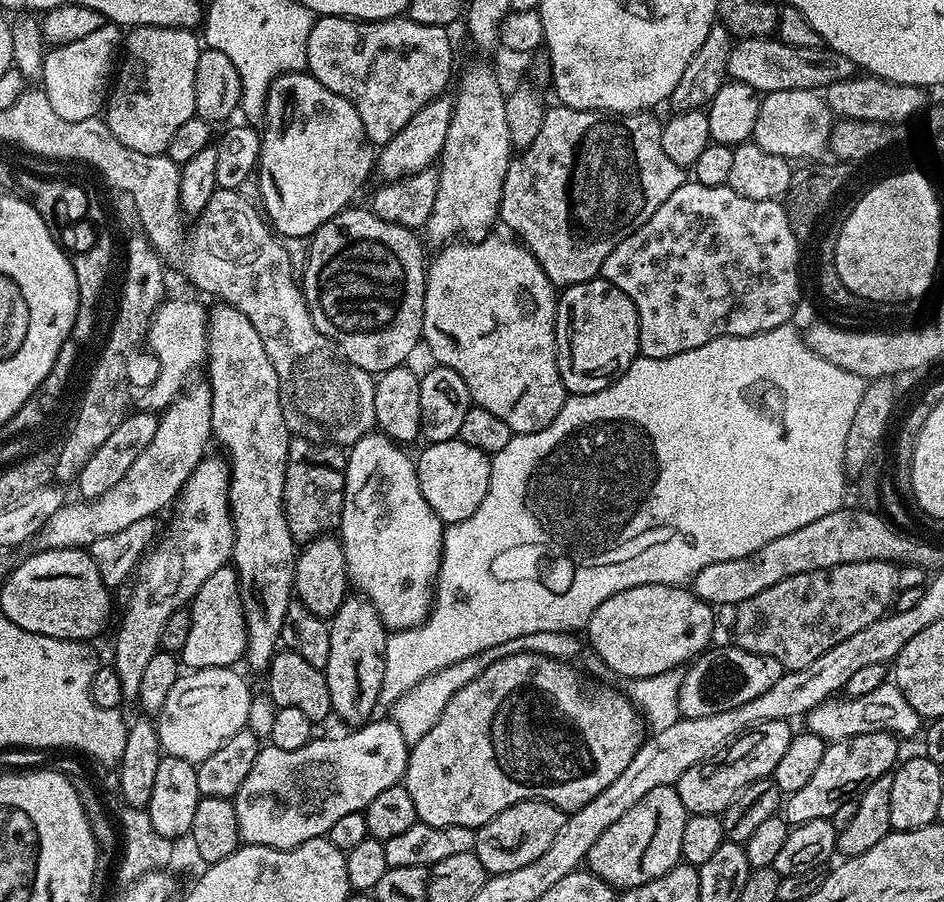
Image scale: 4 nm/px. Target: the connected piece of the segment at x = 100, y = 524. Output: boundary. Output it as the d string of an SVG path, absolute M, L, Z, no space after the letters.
M204 382L191 384L169 403L173 404L164 413L159 413L154 442L150 442L150 446L146 446L146 450L142 450L142 454L134 458L134 463L130 470L126 470L122 482L91 502L66 502L57 512L50 514L40 533L34 537L37 549L90 546L98 538L115 534L125 526L139 522L141 518L160 514L164 507L167 509L175 501L186 478L190 478L192 471L200 465L209 451L208 440L210 444L213 439L212 389Z

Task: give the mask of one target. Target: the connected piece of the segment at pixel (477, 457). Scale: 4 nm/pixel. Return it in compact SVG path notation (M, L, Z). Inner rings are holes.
M457 438L424 446L414 463L422 498L430 502L430 510L438 514L444 525L462 522L470 518L478 506L482 506L482 498L486 498L486 486L490 486L492 461L489 453L474 450L474 446L466 446L466 442Z

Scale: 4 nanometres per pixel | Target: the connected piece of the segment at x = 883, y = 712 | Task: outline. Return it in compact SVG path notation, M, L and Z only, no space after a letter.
M885 682L878 690L870 690L870 694L862 694L862 698L829 698L823 700L817 708L808 712L806 717L807 731L818 734L826 742L854 738L858 734L874 734L890 732L897 738L912 736L921 731L922 717L916 713L914 706L906 702L895 683Z

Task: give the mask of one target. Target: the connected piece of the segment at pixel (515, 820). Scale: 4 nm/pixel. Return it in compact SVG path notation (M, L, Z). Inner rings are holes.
M527 800L514 806L506 806L502 814L490 818L490 822L476 829L474 851L478 862L482 862L485 870L494 876L527 866L549 848L550 842L554 842L554 837L558 830L562 830L565 819L566 813L563 810L541 800Z

